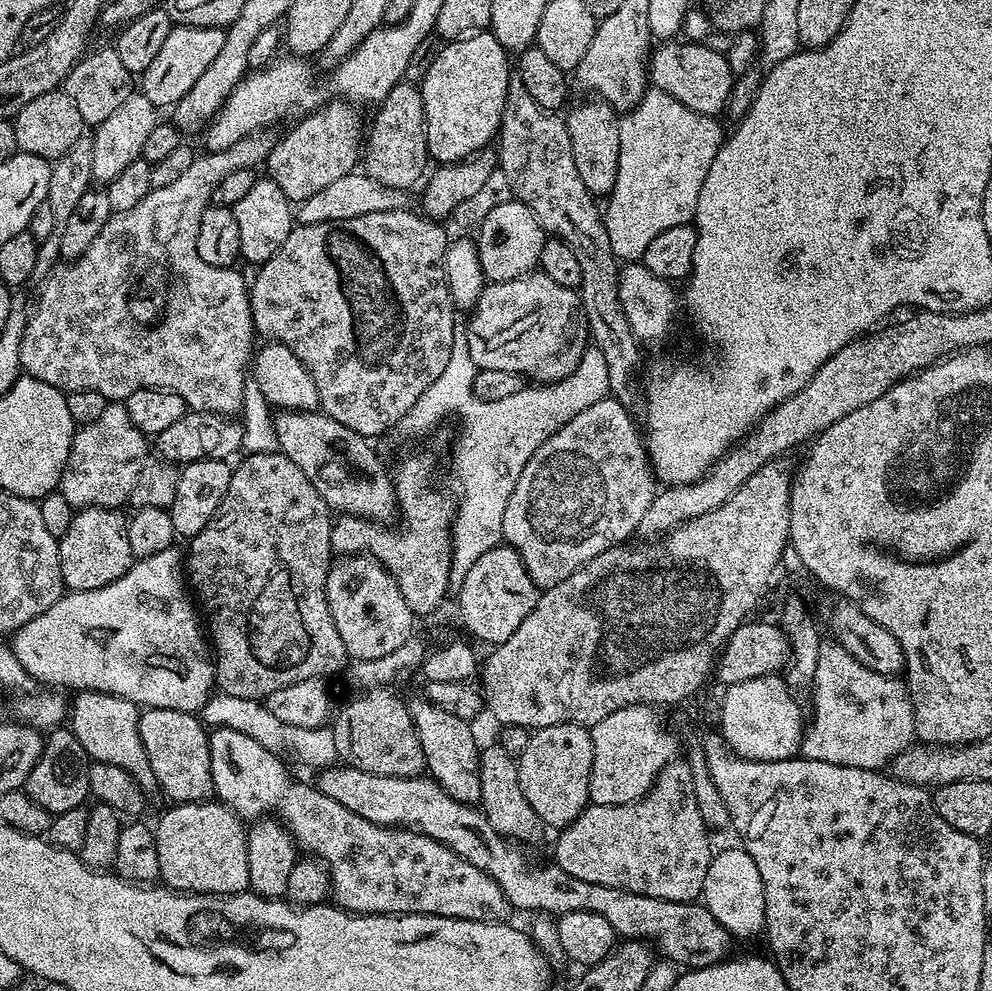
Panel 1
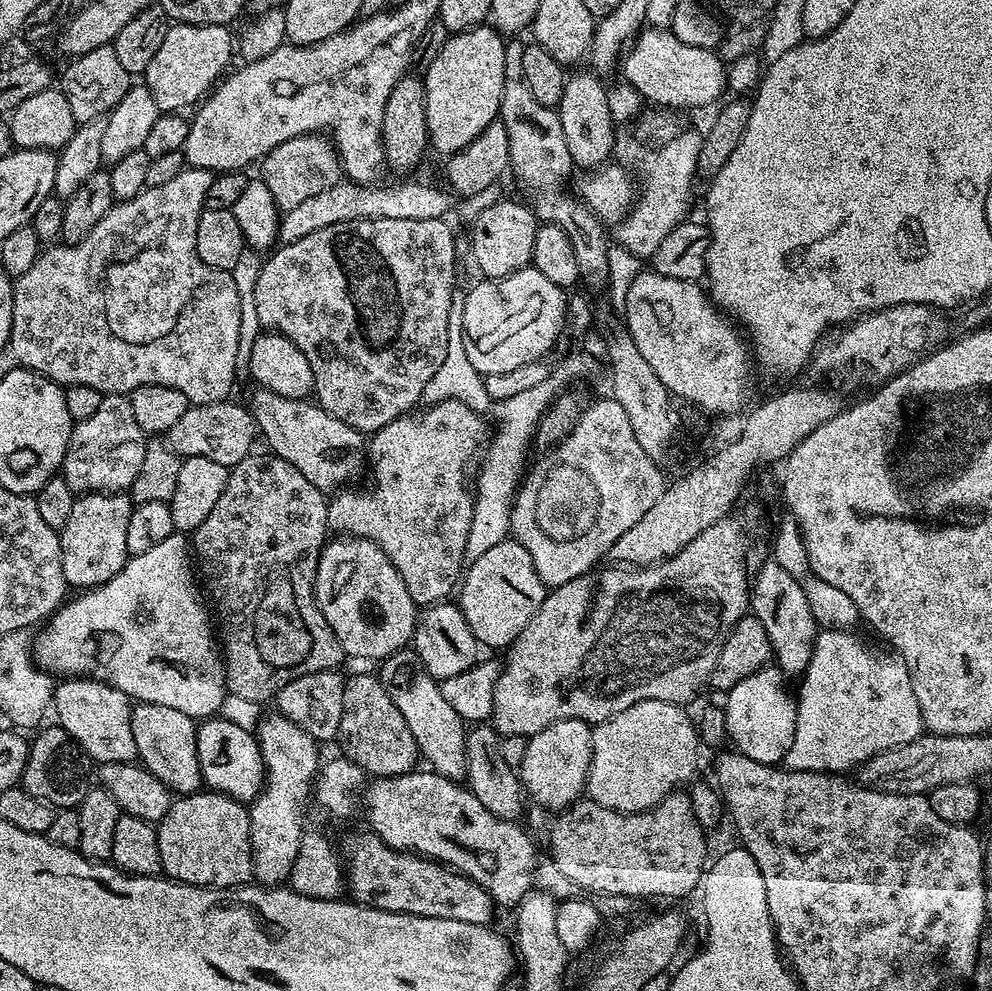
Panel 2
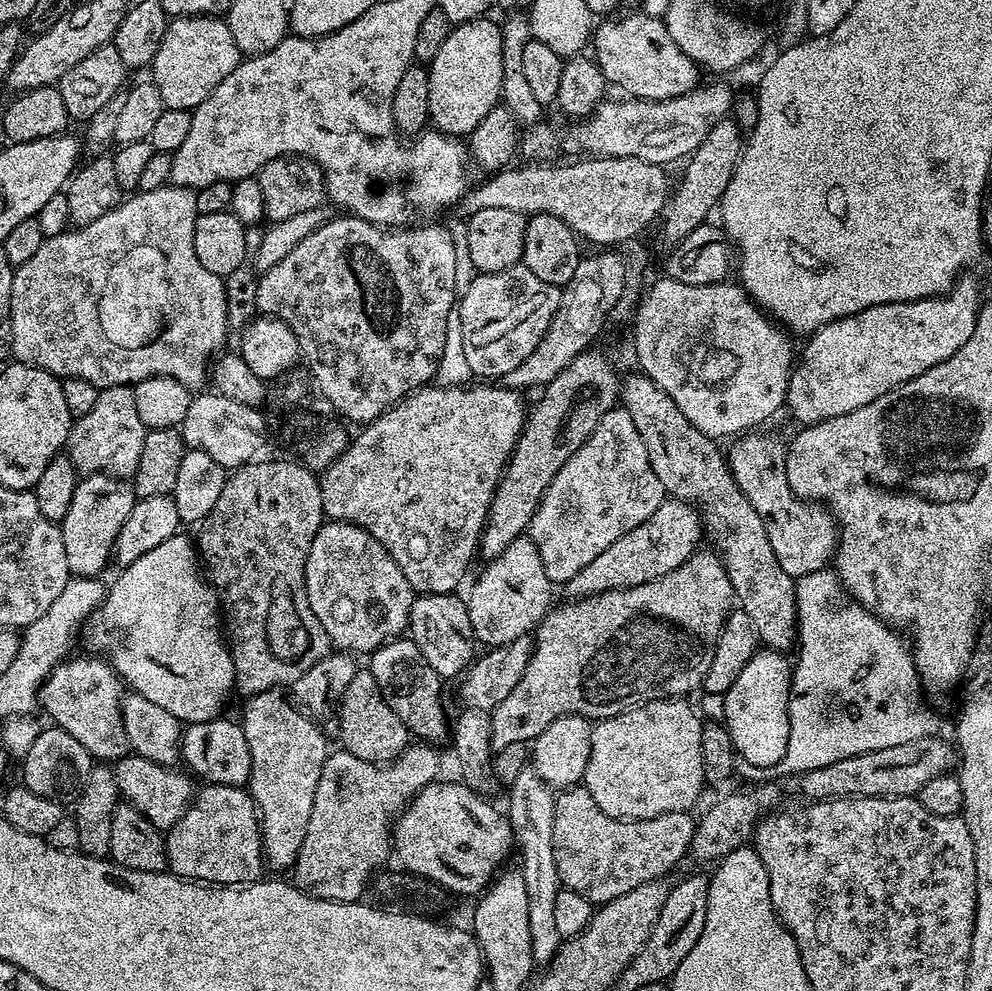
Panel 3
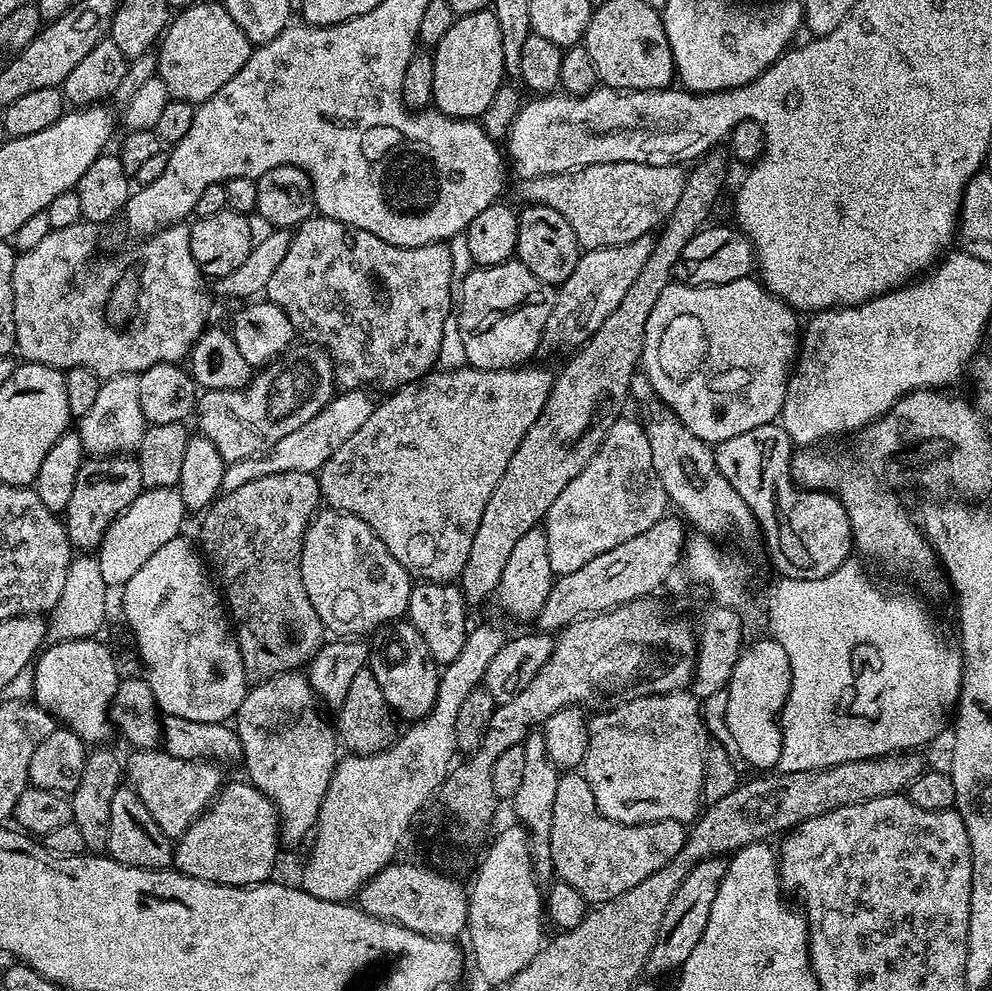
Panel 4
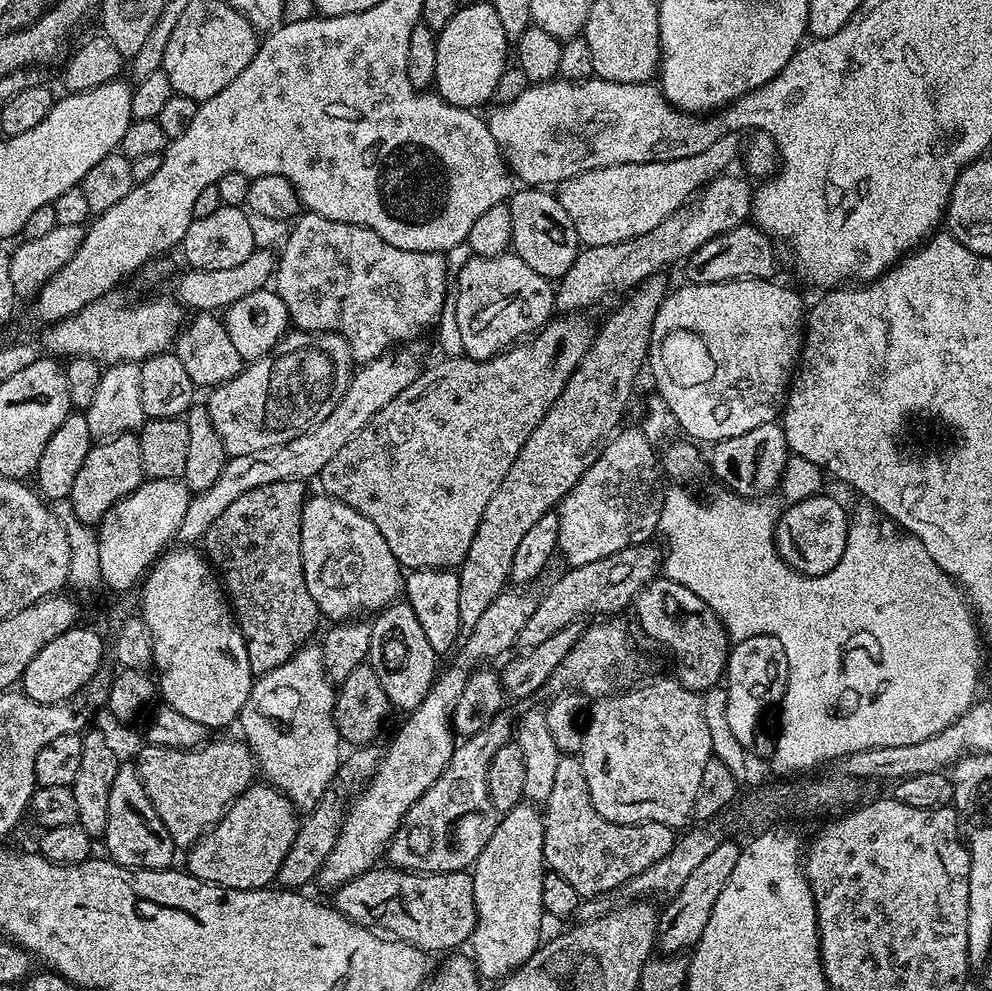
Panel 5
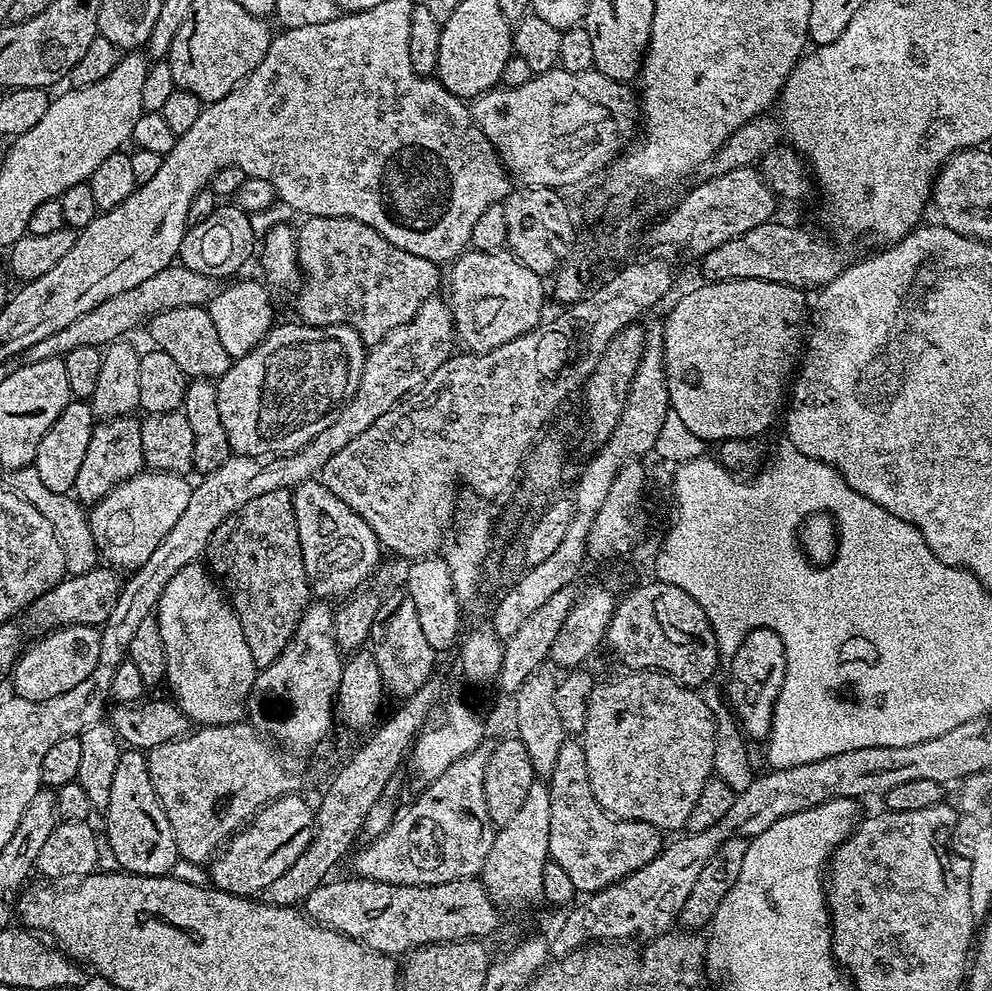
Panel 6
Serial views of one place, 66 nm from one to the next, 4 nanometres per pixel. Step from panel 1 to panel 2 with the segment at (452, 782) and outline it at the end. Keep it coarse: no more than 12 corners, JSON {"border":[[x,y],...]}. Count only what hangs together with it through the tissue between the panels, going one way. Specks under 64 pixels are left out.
{"border":[[402,648],[379,661],[431,771],[468,774],[466,722]]}

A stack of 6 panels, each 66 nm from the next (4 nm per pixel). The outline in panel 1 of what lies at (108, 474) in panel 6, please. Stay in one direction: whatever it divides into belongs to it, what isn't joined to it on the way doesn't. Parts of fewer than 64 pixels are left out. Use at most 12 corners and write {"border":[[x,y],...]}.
{"border":[[81,508],[58,537],[69,592],[132,569],[128,516]]}

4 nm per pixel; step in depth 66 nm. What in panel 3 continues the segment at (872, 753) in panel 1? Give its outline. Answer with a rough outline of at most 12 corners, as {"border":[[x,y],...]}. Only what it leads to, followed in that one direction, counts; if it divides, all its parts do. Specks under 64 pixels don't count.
{"border":[[796,580],[785,773],[937,731],[913,649]]}

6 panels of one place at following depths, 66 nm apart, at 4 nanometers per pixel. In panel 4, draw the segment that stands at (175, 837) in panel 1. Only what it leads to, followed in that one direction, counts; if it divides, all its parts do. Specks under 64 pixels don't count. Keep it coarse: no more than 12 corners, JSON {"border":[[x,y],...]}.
{"border":[[225,783],[174,844],[184,876],[249,888],[269,879],[275,806]]}

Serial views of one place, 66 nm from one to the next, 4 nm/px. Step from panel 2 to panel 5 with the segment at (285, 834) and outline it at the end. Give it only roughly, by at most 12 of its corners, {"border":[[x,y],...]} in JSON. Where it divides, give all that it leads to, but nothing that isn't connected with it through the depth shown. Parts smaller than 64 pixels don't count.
{"border":[[322,650],[257,675],[238,728],[300,810],[337,779]]}

